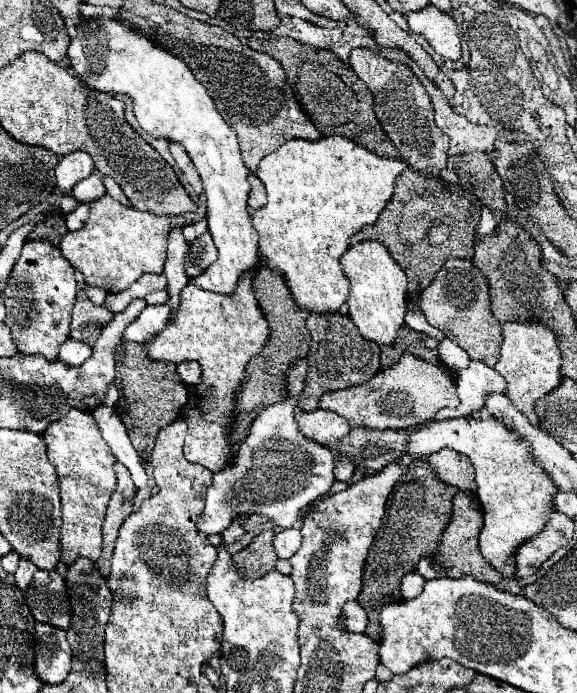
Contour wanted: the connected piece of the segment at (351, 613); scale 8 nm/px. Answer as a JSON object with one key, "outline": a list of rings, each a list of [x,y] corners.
{"outline":[[[357,600],[347,602],[343,606],[343,610],[341,610],[341,616],[343,616],[343,622],[345,622],[347,632],[363,632],[367,628],[367,614],[359,606]]]}

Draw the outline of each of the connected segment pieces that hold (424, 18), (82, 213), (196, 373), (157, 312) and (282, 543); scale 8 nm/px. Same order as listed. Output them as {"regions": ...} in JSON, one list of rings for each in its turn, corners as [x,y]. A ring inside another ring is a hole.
{"regions":[[[[429,4],[423,10],[409,12],[407,22],[409,22],[409,28],[415,34],[421,34],[443,60],[461,58],[457,26],[447,12],[441,12],[437,6]]],[[[79,204],[71,214],[65,216],[67,228],[69,228],[69,230],[79,230],[79,228],[85,224],[87,216],[89,216],[89,204]]],[[[181,362],[177,364],[177,372],[185,384],[197,384],[201,380],[201,368],[197,362]]],[[[169,300],[163,305],[147,305],[143,310],[143,314],[141,314],[141,318],[135,320],[135,324],[131,324],[131,326],[127,328],[125,338],[123,338],[123,344],[125,344],[127,340],[145,344],[145,342],[151,340],[153,336],[157,336],[163,326],[167,326],[169,316]]],[[[287,528],[287,530],[277,532],[275,538],[273,538],[273,546],[275,546],[275,552],[277,552],[279,558],[289,560],[301,546],[301,532],[299,532],[299,528]]]]}

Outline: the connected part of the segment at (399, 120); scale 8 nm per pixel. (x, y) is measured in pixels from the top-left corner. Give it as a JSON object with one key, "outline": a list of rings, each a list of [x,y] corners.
{"outline":[[[353,48],[349,64],[373,92],[375,114],[391,142],[395,142],[395,146],[399,148],[401,158],[405,158],[407,164],[413,166],[413,170],[439,176],[439,172],[447,166],[445,134],[437,128],[429,94],[419,82],[419,78],[413,74],[413,70],[407,64],[383,58],[377,50],[369,48]]]}

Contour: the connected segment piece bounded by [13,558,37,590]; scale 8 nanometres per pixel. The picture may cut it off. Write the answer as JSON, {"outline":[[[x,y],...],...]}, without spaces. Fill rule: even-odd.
{"outline":[[[25,558],[19,560],[19,568],[17,568],[17,572],[15,572],[13,576],[15,576],[17,586],[19,586],[21,590],[27,590],[29,582],[31,582],[31,576],[35,574],[35,570],[37,570],[37,566],[35,566],[33,562],[29,562],[29,560],[25,560]]]}

